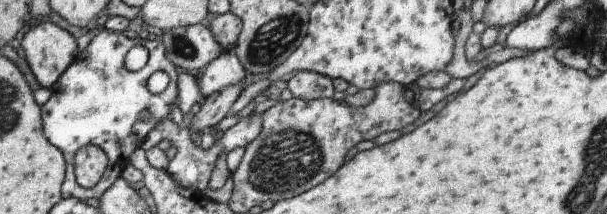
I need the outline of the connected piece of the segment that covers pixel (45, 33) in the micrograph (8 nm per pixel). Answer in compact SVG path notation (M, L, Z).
M54 17L35 20L31 26L32 29L25 36L19 37L17 45L40 87L49 89L78 57L76 39L68 31L57 27Z

